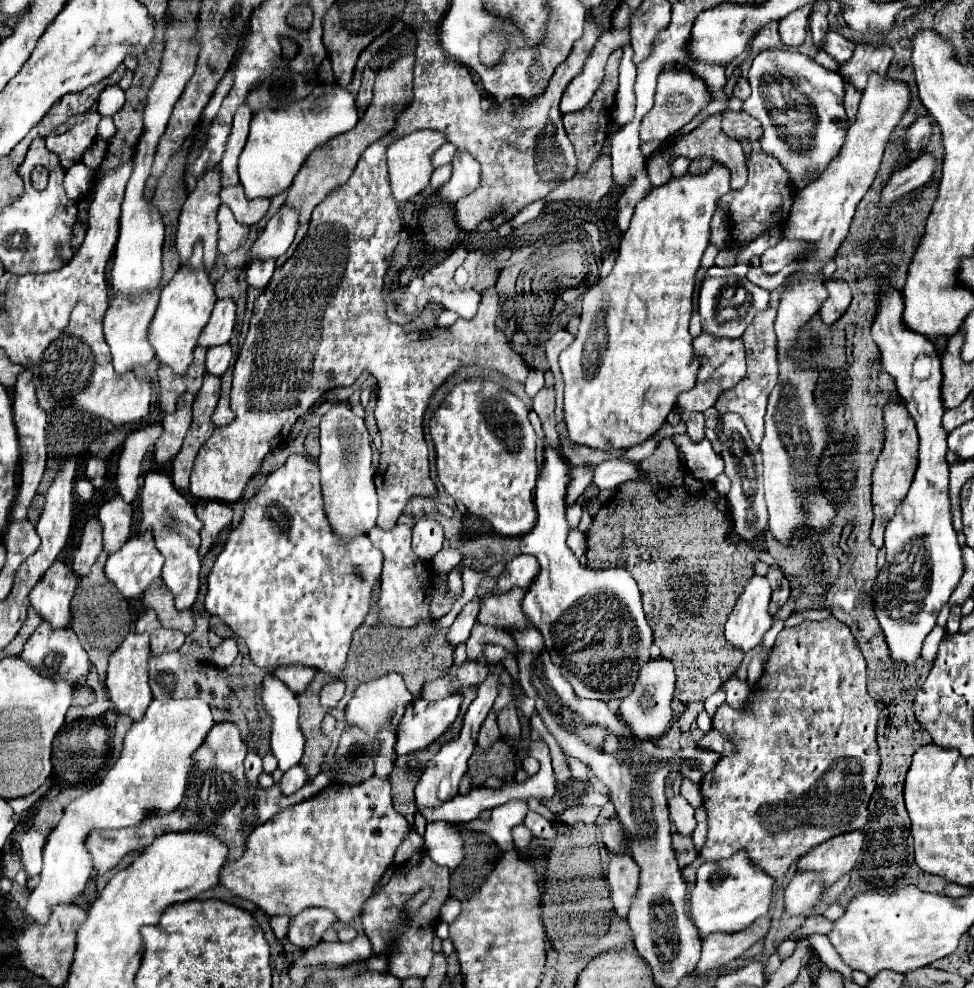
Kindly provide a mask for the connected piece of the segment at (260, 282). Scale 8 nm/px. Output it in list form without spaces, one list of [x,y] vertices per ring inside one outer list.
[[[255,262],[247,268],[247,284],[249,288],[265,288],[271,280],[271,274],[275,270],[275,262]]]

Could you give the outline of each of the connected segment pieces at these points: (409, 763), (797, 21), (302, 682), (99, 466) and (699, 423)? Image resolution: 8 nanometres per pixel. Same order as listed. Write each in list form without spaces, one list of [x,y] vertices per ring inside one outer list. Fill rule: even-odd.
[[[459,716],[453,724],[453,730],[447,730],[433,746],[421,750],[421,752],[409,752],[405,756],[399,756],[395,762],[395,772],[391,774],[389,782],[393,788],[393,808],[403,814],[405,818],[409,818],[409,822],[413,822],[413,812],[417,810],[415,806],[415,798],[413,798],[413,788],[423,772],[425,760],[429,760],[433,756],[435,750],[441,748],[441,744],[453,740],[459,734],[459,728],[463,724],[463,716]]]
[[[799,8],[779,22],[779,36],[785,46],[799,46],[807,34],[807,18],[811,8]]]
[[[275,668],[273,674],[279,680],[283,680],[295,694],[299,694],[309,686],[309,682],[317,672],[315,668]]]
[[[91,458],[85,464],[85,478],[93,484],[93,488],[101,488],[105,482],[105,462],[99,458]]]
[[[681,412],[681,418],[687,422],[687,436],[693,442],[701,442],[705,438],[705,418],[697,412]]]

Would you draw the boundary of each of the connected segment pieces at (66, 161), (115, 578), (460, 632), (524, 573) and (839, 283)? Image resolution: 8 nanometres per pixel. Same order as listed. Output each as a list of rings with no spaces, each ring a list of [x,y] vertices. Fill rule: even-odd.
[[[91,112],[87,120],[83,120],[81,124],[75,124],[71,130],[67,130],[63,134],[51,134],[45,138],[47,148],[59,156],[63,168],[69,168],[69,166],[81,162],[83,154],[95,142],[95,136],[97,136],[95,128],[101,118],[99,112]]]
[[[151,532],[131,536],[105,562],[105,576],[125,598],[139,598],[147,584],[159,578],[163,556],[155,548]]]
[[[475,596],[475,598],[469,600],[469,602],[463,606],[463,610],[457,614],[457,618],[455,618],[455,622],[451,624],[449,634],[447,634],[447,640],[449,640],[451,644],[457,646],[457,644],[461,644],[461,642],[465,642],[465,640],[469,638],[469,632],[471,632],[475,620],[477,620],[477,614],[479,614],[481,600],[483,600],[483,598],[485,598],[485,596]]]
[[[519,554],[507,560],[505,570],[497,576],[497,590],[507,592],[513,586],[519,586],[525,590],[527,584],[531,584],[531,576],[535,576],[535,572],[539,572],[537,558],[529,554]]]
[[[835,278],[823,280],[823,286],[827,288],[829,296],[821,304],[819,316],[823,318],[825,324],[833,324],[847,310],[849,302],[851,302],[851,290],[845,280],[835,280]]]

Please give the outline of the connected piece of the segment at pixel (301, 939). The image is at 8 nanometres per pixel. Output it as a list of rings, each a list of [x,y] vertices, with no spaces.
[[[309,908],[295,918],[291,918],[287,940],[293,942],[297,948],[305,950],[321,942],[323,932],[335,922],[335,914],[327,912],[325,908]]]

